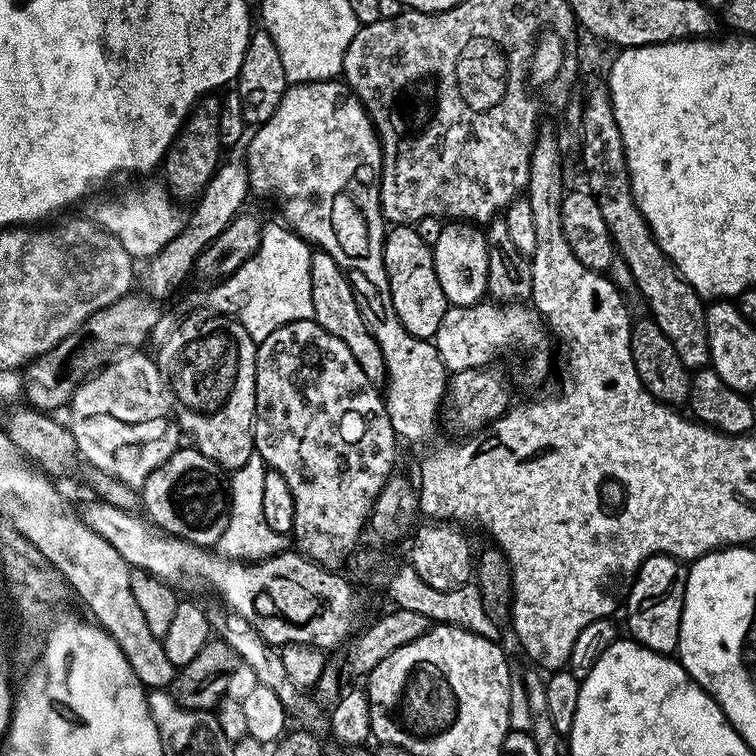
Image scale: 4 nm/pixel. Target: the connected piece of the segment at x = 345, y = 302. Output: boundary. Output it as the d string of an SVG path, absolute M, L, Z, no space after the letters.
M319 250L313 251L310 262L310 285L313 295L312 319L321 324L327 332L334 334L334 338L342 338L342 342L346 342L346 350L354 354L358 366L362 366L366 378L370 378L372 384L383 385L386 373L382 350L364 321L361 301L353 290L352 283L348 281L344 269L338 266L338 262L334 262L330 254Z

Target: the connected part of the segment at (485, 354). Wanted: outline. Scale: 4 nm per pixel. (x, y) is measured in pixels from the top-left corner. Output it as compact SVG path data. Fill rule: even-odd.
M481 302L469 308L449 307L434 337L438 354L449 373L491 365L499 352L525 352L528 361L524 372L532 380L544 380L548 376L548 367L552 364L548 340L550 336L543 319L524 302Z

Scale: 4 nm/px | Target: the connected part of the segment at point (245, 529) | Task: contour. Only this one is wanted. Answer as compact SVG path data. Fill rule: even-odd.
M255 454L241 468L235 469L231 473L232 509L230 510L230 522L226 526L226 534L222 534L218 545L219 555L223 556L225 560L255 562L277 556L280 552L289 551L289 537L272 530L266 524L265 515L262 512L262 490L265 479L266 465L263 458Z

